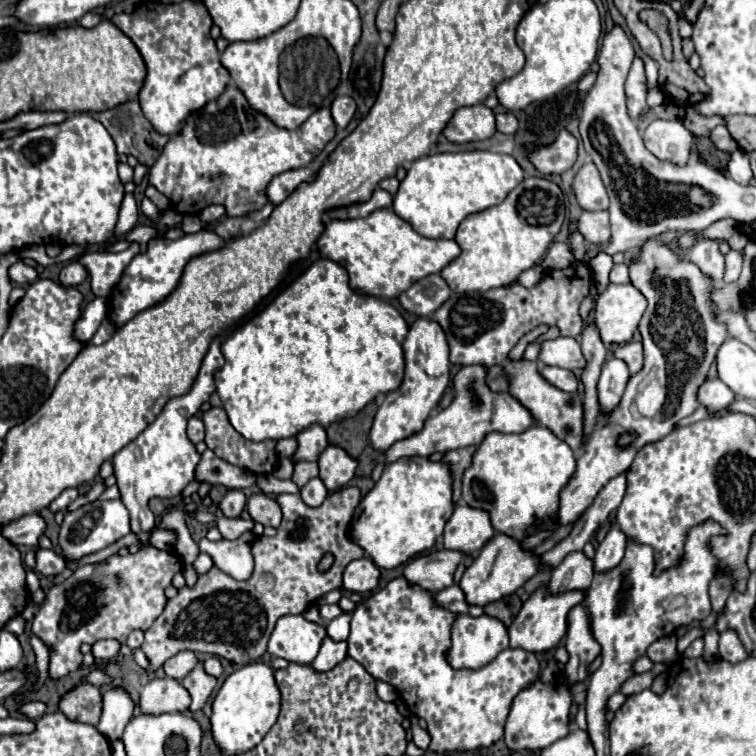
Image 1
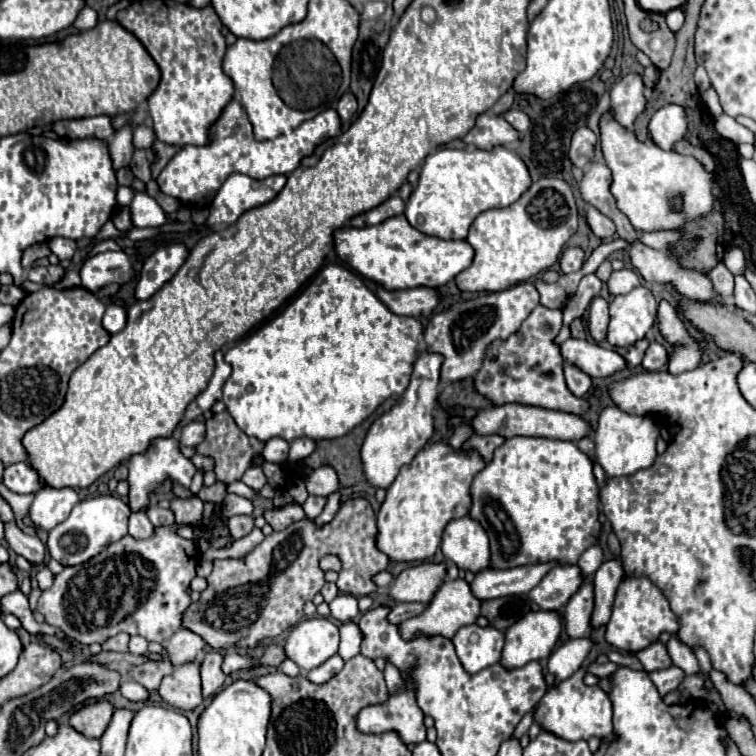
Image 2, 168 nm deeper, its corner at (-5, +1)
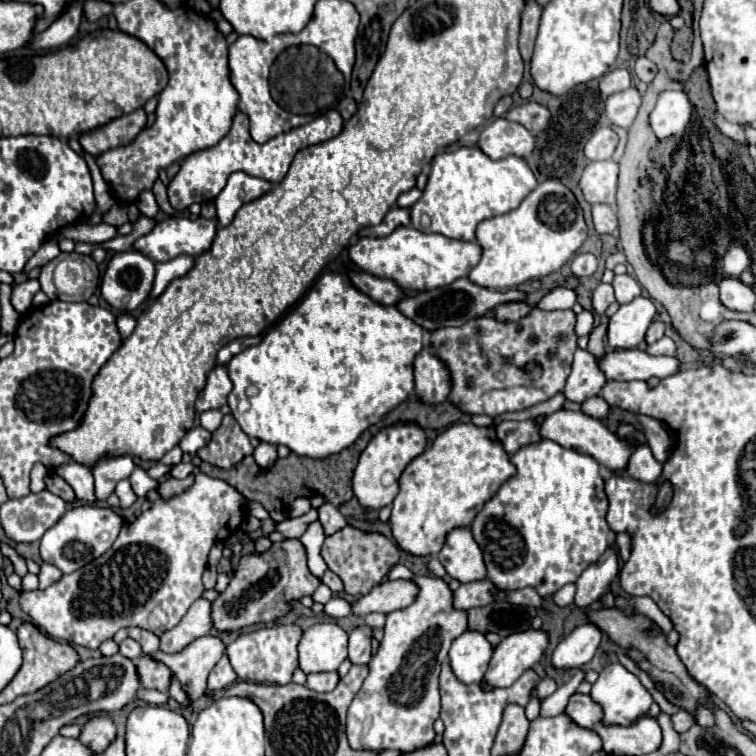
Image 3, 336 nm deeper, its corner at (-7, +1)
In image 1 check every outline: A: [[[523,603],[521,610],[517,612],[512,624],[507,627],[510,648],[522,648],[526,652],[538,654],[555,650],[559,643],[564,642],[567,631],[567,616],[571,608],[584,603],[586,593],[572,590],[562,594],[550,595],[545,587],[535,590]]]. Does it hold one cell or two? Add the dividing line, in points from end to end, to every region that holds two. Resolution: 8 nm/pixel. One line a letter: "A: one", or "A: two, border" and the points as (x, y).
A: one

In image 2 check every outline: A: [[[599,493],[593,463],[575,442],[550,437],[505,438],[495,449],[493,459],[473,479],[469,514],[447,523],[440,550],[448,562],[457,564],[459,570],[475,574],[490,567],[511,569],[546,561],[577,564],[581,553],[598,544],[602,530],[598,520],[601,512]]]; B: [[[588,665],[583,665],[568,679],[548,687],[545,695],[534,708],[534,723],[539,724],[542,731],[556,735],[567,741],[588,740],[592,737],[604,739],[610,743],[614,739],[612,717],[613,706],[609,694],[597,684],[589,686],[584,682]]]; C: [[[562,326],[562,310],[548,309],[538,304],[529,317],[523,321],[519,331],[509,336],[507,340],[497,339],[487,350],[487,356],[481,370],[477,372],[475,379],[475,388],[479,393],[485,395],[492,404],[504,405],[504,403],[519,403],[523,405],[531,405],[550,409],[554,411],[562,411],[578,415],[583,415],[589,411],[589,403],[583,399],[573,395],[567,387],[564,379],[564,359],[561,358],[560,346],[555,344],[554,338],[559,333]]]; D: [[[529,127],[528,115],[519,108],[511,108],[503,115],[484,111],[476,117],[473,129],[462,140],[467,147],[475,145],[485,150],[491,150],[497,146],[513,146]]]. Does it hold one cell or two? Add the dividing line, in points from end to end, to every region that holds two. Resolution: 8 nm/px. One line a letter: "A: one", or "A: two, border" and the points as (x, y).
A: two, border (468, 514), (486, 532), (490, 550), (489, 564), (491, 566)
B: one
C: one
D: two, border (502, 115), (510, 125), (520, 135)

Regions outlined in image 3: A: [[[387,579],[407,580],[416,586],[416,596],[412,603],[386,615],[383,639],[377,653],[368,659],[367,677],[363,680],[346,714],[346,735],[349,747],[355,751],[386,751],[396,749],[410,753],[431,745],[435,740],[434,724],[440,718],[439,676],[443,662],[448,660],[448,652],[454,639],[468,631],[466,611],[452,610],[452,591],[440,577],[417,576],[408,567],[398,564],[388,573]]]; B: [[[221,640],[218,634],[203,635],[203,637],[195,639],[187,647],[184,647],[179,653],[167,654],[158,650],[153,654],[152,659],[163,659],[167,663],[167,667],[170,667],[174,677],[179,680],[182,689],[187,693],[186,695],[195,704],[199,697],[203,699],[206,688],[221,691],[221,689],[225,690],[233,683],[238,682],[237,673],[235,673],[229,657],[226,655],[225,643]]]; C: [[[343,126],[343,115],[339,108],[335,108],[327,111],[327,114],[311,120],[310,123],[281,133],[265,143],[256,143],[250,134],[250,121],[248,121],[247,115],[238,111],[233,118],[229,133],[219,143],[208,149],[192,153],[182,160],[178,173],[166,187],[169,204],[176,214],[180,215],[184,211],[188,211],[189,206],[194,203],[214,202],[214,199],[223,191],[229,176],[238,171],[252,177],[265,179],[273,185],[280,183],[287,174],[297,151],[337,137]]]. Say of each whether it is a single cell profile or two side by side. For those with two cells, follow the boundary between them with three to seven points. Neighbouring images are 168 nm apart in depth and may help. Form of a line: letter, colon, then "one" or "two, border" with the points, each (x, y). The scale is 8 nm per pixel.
A: one
B: two, border (225, 654), (209, 671), (207, 678), (208, 687)
C: one

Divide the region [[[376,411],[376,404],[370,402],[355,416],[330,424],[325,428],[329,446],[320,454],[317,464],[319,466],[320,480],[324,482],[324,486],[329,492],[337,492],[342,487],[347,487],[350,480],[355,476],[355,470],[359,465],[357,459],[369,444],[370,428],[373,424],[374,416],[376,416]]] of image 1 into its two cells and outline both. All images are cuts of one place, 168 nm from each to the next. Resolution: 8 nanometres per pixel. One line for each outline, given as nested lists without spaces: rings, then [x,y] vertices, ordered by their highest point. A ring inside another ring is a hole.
[[[370,402],[355,416],[330,424],[325,428],[328,445],[343,448],[349,456],[358,459],[369,444],[370,428],[376,411],[376,404]]]
[[[329,445],[317,459],[319,477],[329,492],[347,487],[355,476],[358,460],[349,456],[343,448]]]

